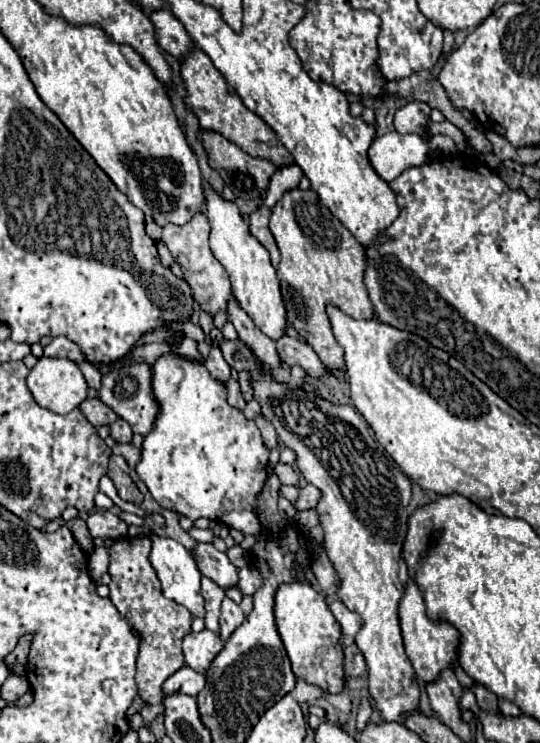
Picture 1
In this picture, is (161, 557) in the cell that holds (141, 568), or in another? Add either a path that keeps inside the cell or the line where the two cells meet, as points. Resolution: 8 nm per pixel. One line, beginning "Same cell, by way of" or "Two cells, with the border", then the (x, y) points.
Two cells, with the border (150, 534), (152, 539), (150, 562), (160, 579), (162, 594), (166, 598), (185, 606), (193, 614), (193, 617)

